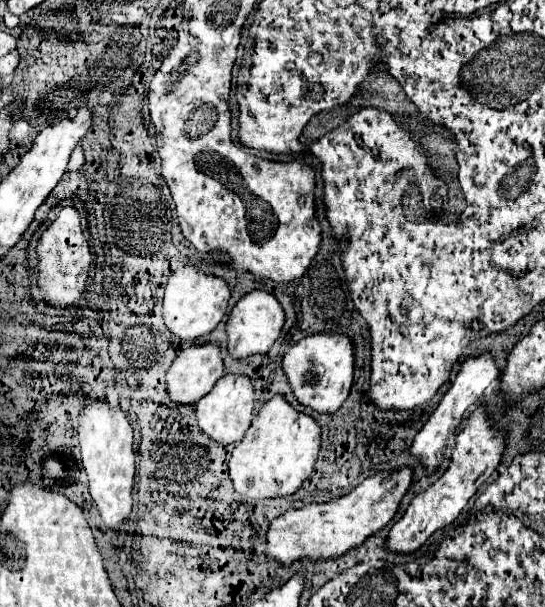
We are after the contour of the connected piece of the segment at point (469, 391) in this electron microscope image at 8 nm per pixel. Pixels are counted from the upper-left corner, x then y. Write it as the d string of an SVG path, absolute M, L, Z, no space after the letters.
M485 351L485 353L477 355L477 357L467 357L467 359L461 363L461 369L459 369L455 381L451 383L449 391L443 395L439 407L431 413L431 417L429 417L429 421L423 425L423 429L415 435L413 445L411 445L411 449L409 449L411 455L423 459L425 467L429 469L429 473L439 467L439 463L441 463L441 459L443 459L443 451L447 449L449 439L455 435L457 427L461 425L461 419L463 419L465 411L467 411L473 403L477 403L477 401L483 397L485 389L487 389L499 375L501 375L501 371L497 369L495 359L493 359L493 355L491 355L489 351Z

